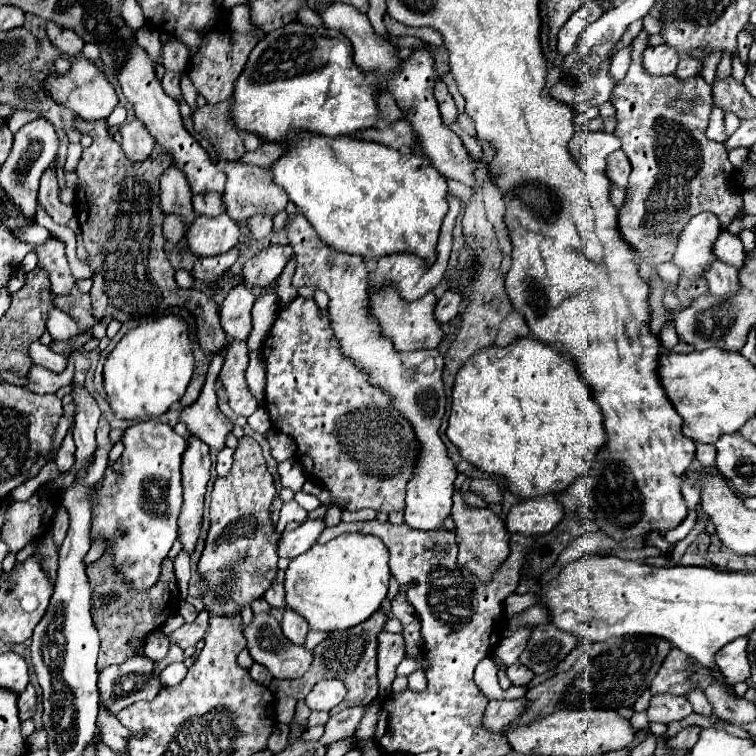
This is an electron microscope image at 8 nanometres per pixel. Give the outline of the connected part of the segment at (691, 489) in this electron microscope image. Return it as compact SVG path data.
M684 482L682 484L682 498L686 501L688 510L694 510L700 500L700 490L696 486L692 486L690 482Z

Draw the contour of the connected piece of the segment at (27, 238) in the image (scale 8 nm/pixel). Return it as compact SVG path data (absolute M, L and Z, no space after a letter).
M38 224L20 228L20 230L14 230L14 236L18 236L22 242L28 242L30 246L42 246L42 244L46 244L50 238L54 238L46 228L38 226Z

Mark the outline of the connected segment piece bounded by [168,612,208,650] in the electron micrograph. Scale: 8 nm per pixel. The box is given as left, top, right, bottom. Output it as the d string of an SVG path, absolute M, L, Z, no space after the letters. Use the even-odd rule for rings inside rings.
M199 612L192 624L184 624L182 628L174 630L168 638L170 638L172 644L178 644L182 650L188 648L188 646L194 646L198 640L204 638L206 622L208 622L208 614L206 612Z

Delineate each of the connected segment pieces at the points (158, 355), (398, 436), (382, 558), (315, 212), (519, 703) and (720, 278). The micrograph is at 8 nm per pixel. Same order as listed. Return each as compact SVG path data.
M168 314L128 330L104 362L104 388L118 418L160 416L184 396L192 372L194 354L188 324L178 314Z
M298 296L294 298L288 306L284 306L280 312L278 312L278 318L276 322L272 324L272 330L264 342L264 362L266 362L266 398L264 398L264 408L268 410L270 414L270 420L272 420L272 426L278 426L278 430L282 430L284 434L292 436L296 440L296 458L298 462L302 464L304 472L308 478L316 478L322 482L324 488L328 488L328 492L332 494L332 504L342 504L346 502L346 510L362 510L362 508L370 508L370 510L376 510L376 512L402 512L404 510L404 496L406 496L406 484L410 482L412 474L414 474L414 462L418 460L418 454L420 454L420 442L416 438L416 432L410 424L408 418L402 416L402 412L398 408L392 406L392 396L380 388L380 386L374 386L370 380L368 380L368 374L362 372L354 360L350 360L348 356L342 354L342 348L340 348L340 342L332 330L332 324L330 324L330 316L328 316L328 310L320 310L314 302L314 298L304 298L304 296Z
M342 534L326 544L314 544L290 562L284 578L286 606L300 612L312 630L348 630L380 610L388 582L388 550L380 538Z
M302 132L302 136L286 142L284 154L272 162L270 172L274 176L274 184L284 188L288 198L314 226L316 234L336 250L368 258L380 258L394 252L412 252L428 262L434 262L440 222L448 212L448 188L446 178L434 170L426 156L402 154L396 148L354 136L326 138L314 132Z
M492 700L488 702L484 716L482 716L482 726L490 732L500 732L508 722L512 722L526 706L526 700Z
M716 260L714 266L710 266L710 270L706 272L706 280L710 284L710 292L718 298L728 298L740 292L738 272L730 270L730 266L726 266L724 262Z

